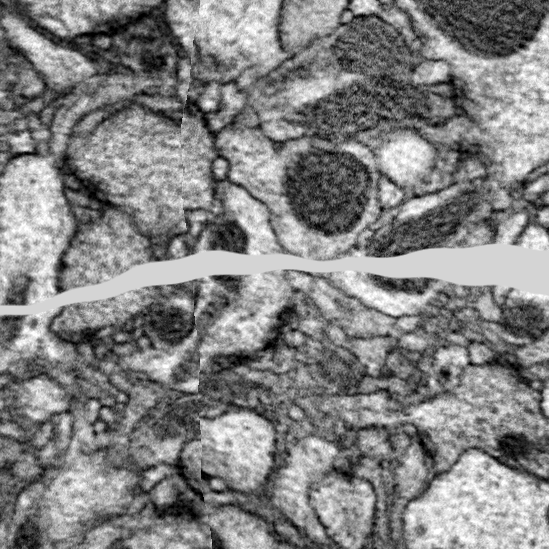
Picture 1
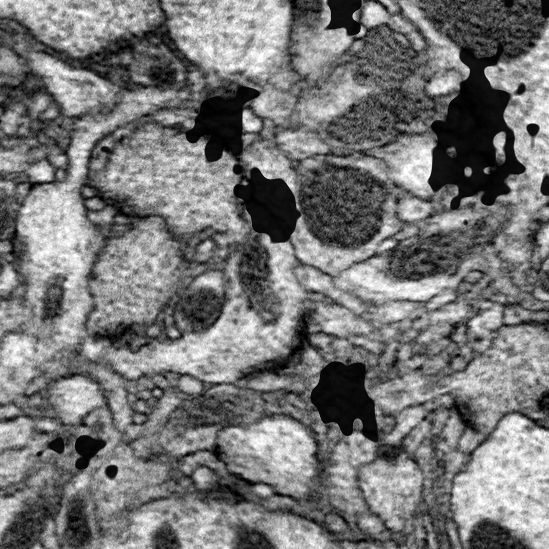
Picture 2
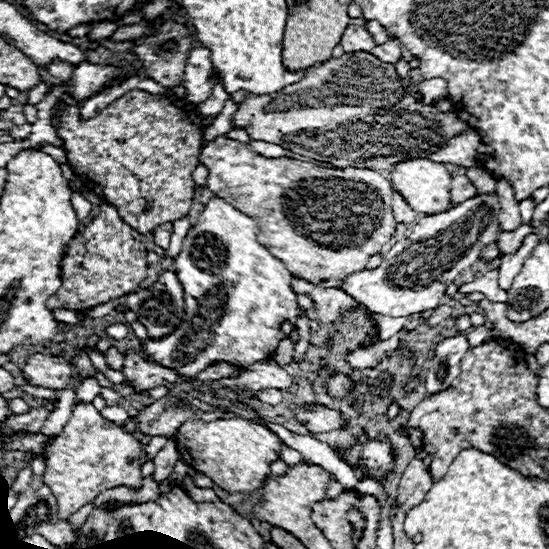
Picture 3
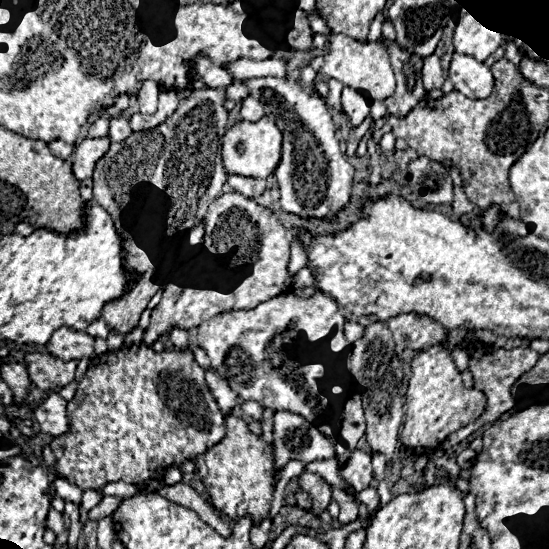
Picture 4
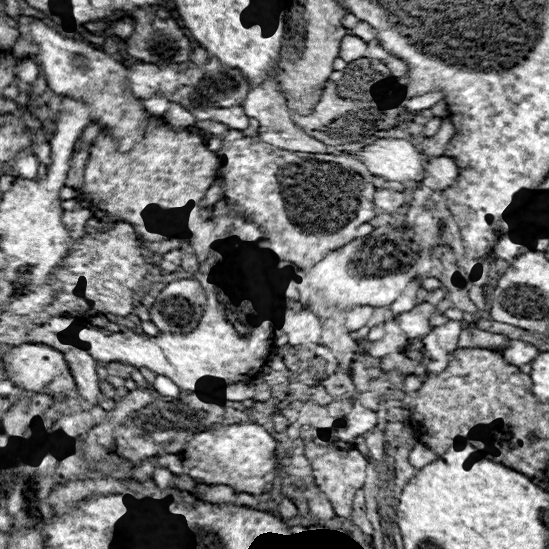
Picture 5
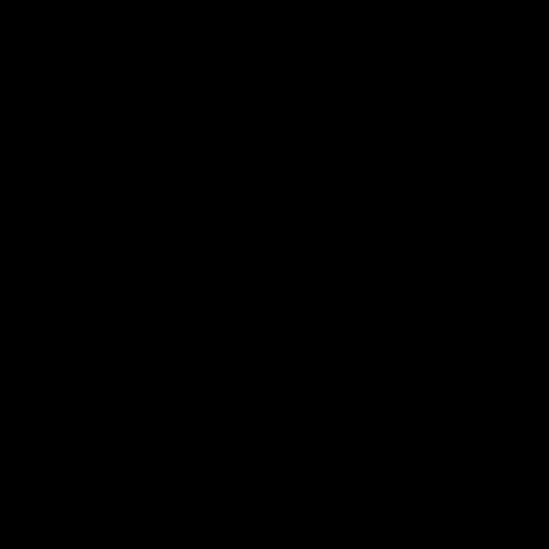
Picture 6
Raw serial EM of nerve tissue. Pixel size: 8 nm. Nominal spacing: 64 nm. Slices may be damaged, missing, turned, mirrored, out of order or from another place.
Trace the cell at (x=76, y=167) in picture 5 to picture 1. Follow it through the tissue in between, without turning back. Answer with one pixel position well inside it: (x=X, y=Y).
(x=85, y=126)

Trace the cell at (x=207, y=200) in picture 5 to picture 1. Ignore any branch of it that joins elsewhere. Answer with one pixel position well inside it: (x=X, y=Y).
(x=221, y=167)

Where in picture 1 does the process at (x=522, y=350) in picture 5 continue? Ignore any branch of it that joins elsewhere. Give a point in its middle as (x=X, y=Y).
(x=542, y=372)

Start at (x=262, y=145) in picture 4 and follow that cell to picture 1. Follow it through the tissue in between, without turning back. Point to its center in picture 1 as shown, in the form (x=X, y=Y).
(x=407, y=159)

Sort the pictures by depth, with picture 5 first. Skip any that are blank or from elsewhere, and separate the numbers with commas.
5, 2, 1, 3, 4

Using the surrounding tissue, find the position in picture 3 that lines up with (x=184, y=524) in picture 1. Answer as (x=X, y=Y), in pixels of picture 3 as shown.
(x=177, y=496)

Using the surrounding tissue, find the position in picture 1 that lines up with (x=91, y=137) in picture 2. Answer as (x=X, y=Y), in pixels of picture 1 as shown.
(x=73, y=115)

